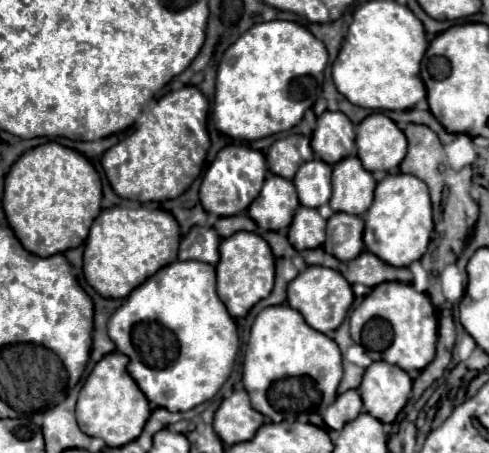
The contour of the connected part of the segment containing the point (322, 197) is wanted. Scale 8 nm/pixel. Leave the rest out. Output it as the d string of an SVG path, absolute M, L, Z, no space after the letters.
M312 159L304 163L296 177L292 179L298 191L298 199L304 207L320 207L328 203L332 187L330 187L332 167L320 159Z

